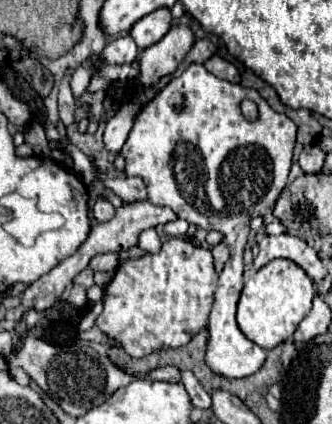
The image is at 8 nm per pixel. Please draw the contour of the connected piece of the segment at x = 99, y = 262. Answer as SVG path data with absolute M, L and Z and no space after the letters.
M105 252L105 254L97 254L95 258L91 258L89 266L97 272L97 270L103 270L103 272L111 272L115 270L119 264L119 254L117 252Z

